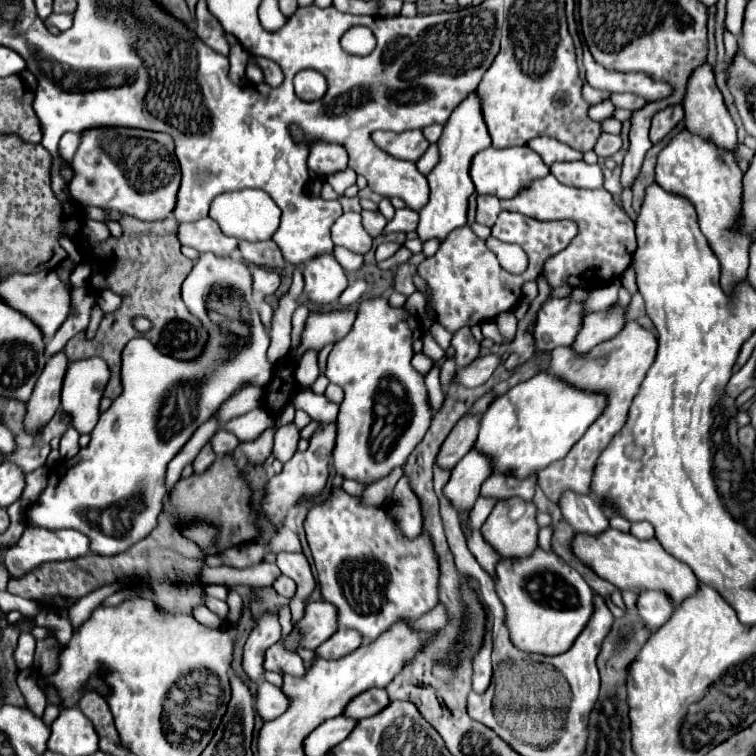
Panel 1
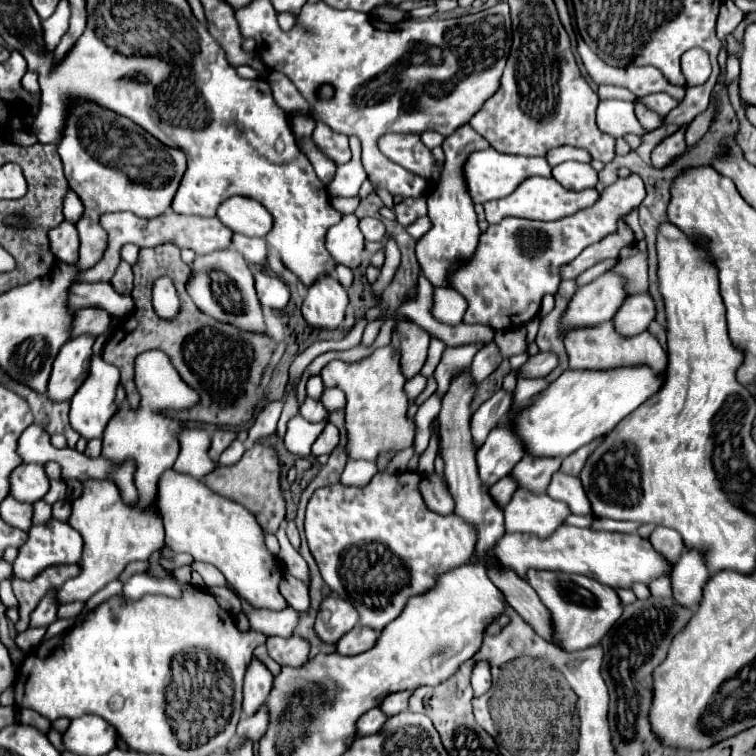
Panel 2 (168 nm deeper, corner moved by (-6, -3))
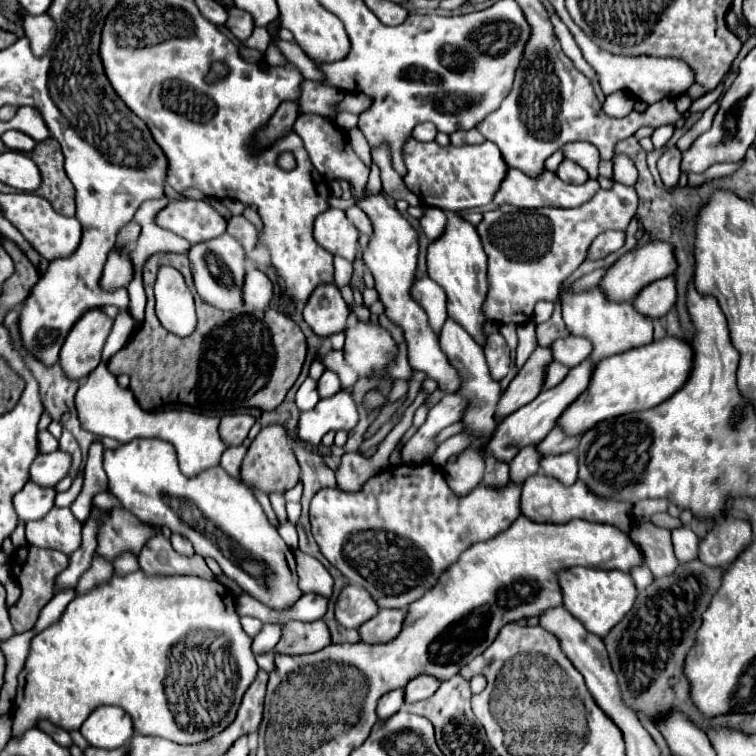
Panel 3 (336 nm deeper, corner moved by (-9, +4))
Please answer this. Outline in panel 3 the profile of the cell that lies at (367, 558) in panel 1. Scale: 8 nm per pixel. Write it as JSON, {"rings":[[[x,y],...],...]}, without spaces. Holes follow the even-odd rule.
{"rings":[[[401,464],[401,466],[393,466],[393,468],[387,468],[385,472],[369,478],[361,490],[357,492],[343,492],[339,488],[323,488],[315,494],[315,498],[311,500],[311,534],[313,538],[317,540],[321,552],[325,554],[325,558],[335,566],[339,568],[353,584],[357,586],[363,586],[365,590],[371,592],[371,596],[377,600],[379,608],[401,608],[405,610],[411,602],[419,600],[429,588],[433,588],[433,584],[437,584],[441,572],[445,572],[445,568],[449,568],[449,564],[457,562],[457,558],[461,556],[461,552],[465,552],[469,546],[473,546],[475,542],[481,542],[481,540],[489,540],[493,536],[497,536],[499,532],[507,530],[513,520],[517,520],[521,516],[521,484],[513,484],[513,482],[507,482],[507,486],[501,486],[501,488],[485,488],[483,484],[477,484],[477,488],[473,488],[469,494],[465,496],[457,496],[449,486],[447,486],[447,480],[445,480],[445,474],[433,466],[433,464],[417,464],[417,466],[407,466],[407,464]]]}

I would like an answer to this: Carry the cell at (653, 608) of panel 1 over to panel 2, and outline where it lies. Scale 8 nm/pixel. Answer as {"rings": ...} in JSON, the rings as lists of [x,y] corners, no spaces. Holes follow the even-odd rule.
{"rings":[[[686,551],[674,565],[672,575],[672,599],[680,607],[694,607],[702,597],[702,587],[710,573],[702,563],[698,551]]]}

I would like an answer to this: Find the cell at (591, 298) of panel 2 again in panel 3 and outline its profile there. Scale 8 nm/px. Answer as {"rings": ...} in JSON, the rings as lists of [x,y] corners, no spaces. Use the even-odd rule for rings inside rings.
{"rings":[[[647,242],[639,248],[629,250],[625,256],[621,256],[607,272],[607,276],[603,278],[603,292],[609,300],[621,302],[621,300],[633,300],[647,284],[671,276],[677,270],[677,262],[675,262],[675,254],[673,254],[673,244],[665,244],[665,242]]]}

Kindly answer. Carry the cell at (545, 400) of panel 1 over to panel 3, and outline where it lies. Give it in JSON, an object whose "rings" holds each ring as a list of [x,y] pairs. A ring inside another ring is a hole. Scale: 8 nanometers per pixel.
{"rings":[[[665,336],[661,340],[653,340],[647,346],[631,348],[629,352],[603,358],[595,364],[587,392],[583,392],[563,412],[559,426],[563,426],[569,436],[581,436],[585,430],[593,428],[593,424],[605,418],[649,410],[673,396],[689,378],[691,368],[693,348],[689,342],[675,336]]]}

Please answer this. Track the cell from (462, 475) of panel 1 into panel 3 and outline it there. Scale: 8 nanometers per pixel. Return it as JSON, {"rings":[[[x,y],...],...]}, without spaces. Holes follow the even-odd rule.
{"rings":[[[591,358],[583,360],[581,364],[577,364],[575,368],[569,370],[569,374],[565,376],[565,380],[551,388],[551,390],[545,390],[541,392],[533,402],[529,402],[525,408],[519,408],[517,412],[509,414],[495,430],[493,438],[489,440],[487,444],[487,450],[497,458],[497,460],[505,460],[505,462],[511,462],[517,452],[529,444],[539,444],[555,426],[557,426],[557,420],[561,418],[561,412],[565,412],[565,408],[569,408],[569,404],[573,404],[573,400],[577,400],[577,396],[581,396],[581,392],[585,392],[585,388],[589,388],[589,376],[593,372],[593,362]]]}

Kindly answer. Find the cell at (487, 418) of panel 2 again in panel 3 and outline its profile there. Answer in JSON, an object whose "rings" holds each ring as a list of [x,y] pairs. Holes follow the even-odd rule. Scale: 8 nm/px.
{"rings":[[[539,346],[529,356],[525,366],[519,370],[519,374],[509,384],[509,388],[503,392],[503,396],[495,408],[495,414],[497,416],[509,416],[513,410],[519,410],[521,406],[535,400],[539,396],[539,392],[543,390],[545,372],[547,372],[547,366],[551,362],[553,362],[551,348]]]}

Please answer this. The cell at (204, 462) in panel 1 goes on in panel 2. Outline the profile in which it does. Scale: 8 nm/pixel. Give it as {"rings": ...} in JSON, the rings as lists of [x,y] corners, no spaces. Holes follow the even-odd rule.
{"rings":[[[220,427],[220,429],[216,429],[214,431],[214,435],[212,435],[212,445],[210,445],[210,451],[208,451],[208,455],[210,455],[210,459],[214,461],[214,463],[218,463],[218,459],[220,459],[220,453],[232,443],[236,439],[236,431],[234,429],[226,429],[226,427]]]}

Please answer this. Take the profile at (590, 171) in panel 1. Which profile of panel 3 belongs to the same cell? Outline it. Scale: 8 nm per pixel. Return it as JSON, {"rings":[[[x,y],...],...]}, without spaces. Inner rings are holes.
{"rings":[[[563,160],[563,164],[557,169],[557,176],[563,182],[575,185],[583,184],[589,178],[587,172],[579,164],[575,164],[571,160]]]}

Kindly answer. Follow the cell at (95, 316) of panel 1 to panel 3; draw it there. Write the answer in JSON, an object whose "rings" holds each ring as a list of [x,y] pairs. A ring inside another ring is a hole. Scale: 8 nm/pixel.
{"rings":[[[101,362],[79,386],[75,396],[77,412],[81,426],[93,434],[109,436],[119,442],[129,442],[131,438],[159,438],[175,446],[179,456],[179,466],[185,476],[197,476],[199,472],[219,466],[221,454],[225,452],[227,444],[219,438],[219,423],[221,415],[217,411],[194,409],[158,409],[145,412],[129,388],[121,388],[117,378],[107,370]]]}

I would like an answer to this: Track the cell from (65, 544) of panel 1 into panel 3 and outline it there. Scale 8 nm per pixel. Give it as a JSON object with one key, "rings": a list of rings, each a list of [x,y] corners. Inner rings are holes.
{"rings":[[[53,508],[41,520],[27,522],[27,542],[71,556],[81,546],[81,522],[69,508]]]}

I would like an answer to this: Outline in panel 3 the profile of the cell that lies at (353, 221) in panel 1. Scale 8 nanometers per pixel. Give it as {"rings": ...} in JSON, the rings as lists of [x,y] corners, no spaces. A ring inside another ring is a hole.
{"rings":[[[325,210],[315,218],[313,236],[333,256],[343,256],[353,262],[357,252],[357,228],[347,220],[343,210]]]}

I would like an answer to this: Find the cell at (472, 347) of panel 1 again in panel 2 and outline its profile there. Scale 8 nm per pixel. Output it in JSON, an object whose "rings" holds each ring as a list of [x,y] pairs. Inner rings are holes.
{"rings":[[[488,343],[488,345],[484,345],[484,347],[476,353],[476,357],[474,357],[472,365],[470,365],[470,375],[472,375],[472,379],[478,383],[478,381],[486,379],[500,363],[502,363],[502,357],[500,357],[498,347],[496,347],[494,343]]]}

